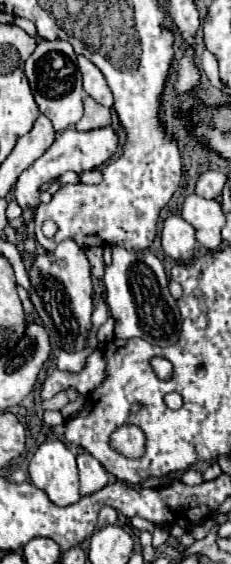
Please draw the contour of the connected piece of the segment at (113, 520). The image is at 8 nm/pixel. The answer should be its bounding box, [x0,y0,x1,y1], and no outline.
[97,508,117,528]

